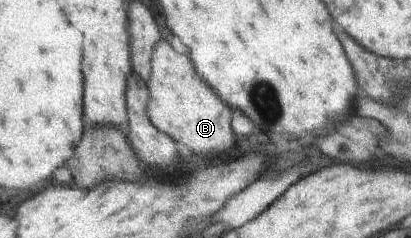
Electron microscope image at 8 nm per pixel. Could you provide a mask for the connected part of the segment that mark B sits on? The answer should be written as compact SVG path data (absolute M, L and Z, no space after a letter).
M161 40L153 53L152 75L149 79L149 106L148 114L152 124L160 132L172 137L173 140L181 142L187 151L191 151L199 156L221 156L235 144L235 136L231 130L231 112L224 100L211 88L201 76L197 76L196 68L185 54L177 54L165 40Z

